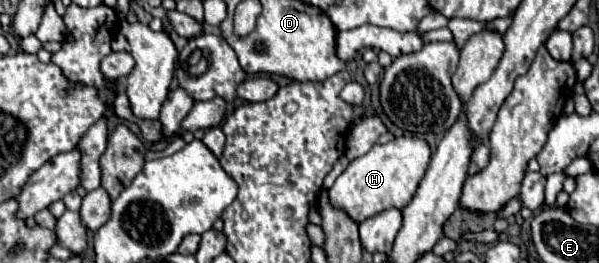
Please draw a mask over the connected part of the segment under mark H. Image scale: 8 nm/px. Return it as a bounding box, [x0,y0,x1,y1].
[328,136,430,222]

